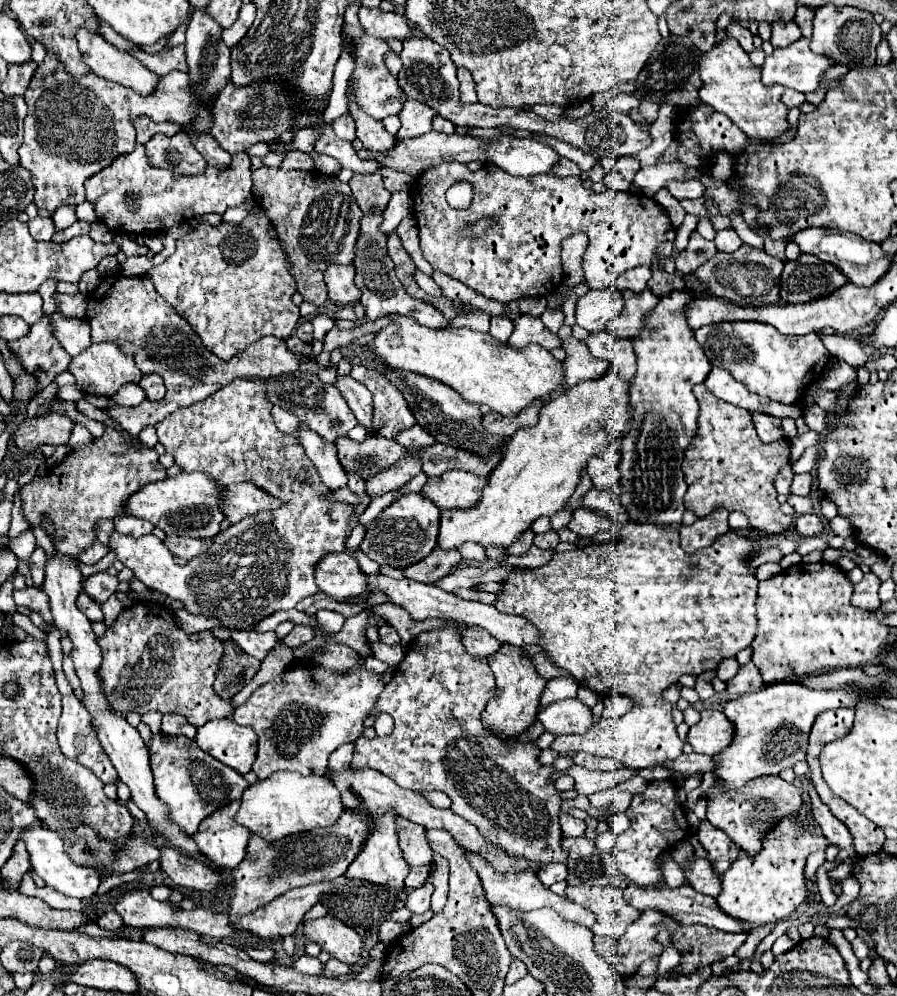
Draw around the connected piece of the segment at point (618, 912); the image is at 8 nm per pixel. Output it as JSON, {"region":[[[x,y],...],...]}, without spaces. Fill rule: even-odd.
{"region":[[[568,886],[566,896],[572,902],[578,902],[580,906],[584,906],[596,914],[598,920],[592,926],[592,932],[596,936],[618,938],[640,916],[640,910],[626,904],[620,888],[612,888],[612,886],[594,886],[594,888]]]}

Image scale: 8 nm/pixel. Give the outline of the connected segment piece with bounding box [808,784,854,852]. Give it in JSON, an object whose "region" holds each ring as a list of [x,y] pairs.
{"region":[[[810,784],[808,788],[810,792],[810,802],[812,802],[812,816],[814,820],[818,822],[818,826],[822,828],[824,836],[828,838],[828,842],[832,846],[836,846],[838,850],[844,850],[844,852],[854,852],[854,846],[852,846],[852,836],[850,832],[846,830],[846,826],[826,808],[826,804],[818,798],[814,786]]]}

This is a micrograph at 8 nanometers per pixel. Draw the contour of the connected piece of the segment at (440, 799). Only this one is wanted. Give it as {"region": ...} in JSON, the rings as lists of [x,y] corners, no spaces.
{"region":[[[441,791],[424,792],[424,797],[436,808],[446,809],[451,806],[451,799]]]}

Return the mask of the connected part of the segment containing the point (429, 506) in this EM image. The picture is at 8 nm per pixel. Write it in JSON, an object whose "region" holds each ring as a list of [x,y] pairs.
{"region":[[[410,492],[396,500],[396,504],[384,508],[368,526],[366,536],[360,544],[362,552],[378,562],[378,564],[390,564],[394,568],[406,568],[410,564],[416,564],[424,556],[428,556],[436,548],[436,536],[438,536],[438,522],[440,522],[440,510],[434,502],[426,500],[420,492]]]}

